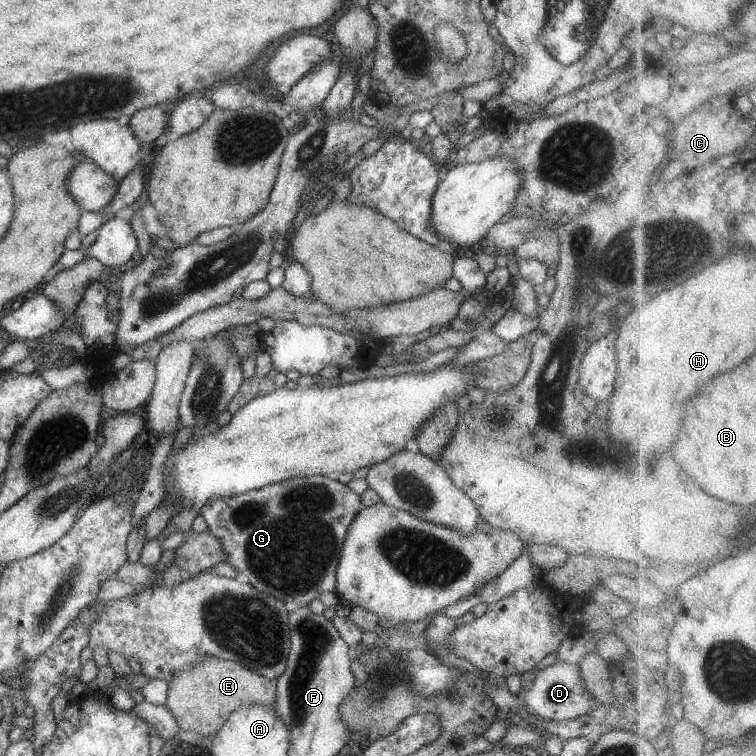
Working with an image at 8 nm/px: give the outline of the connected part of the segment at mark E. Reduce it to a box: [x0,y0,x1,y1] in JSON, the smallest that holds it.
[166,657,277,737]

